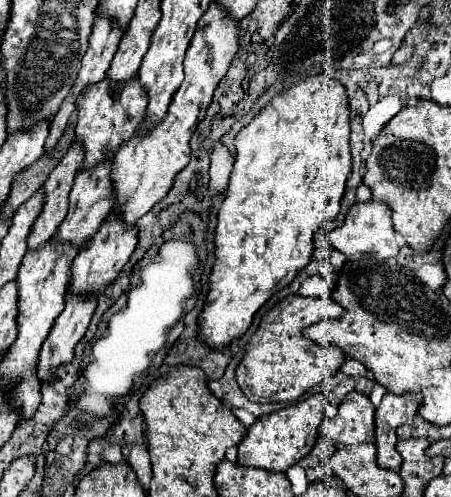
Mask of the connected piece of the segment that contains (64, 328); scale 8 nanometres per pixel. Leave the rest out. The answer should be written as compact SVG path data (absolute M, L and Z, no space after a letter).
M66 293L66 309L56 319L40 351L38 377L42 381L52 383L54 371L70 363L70 359L74 359L74 349L78 341L84 337L94 309L96 309L94 299L78 299Z

